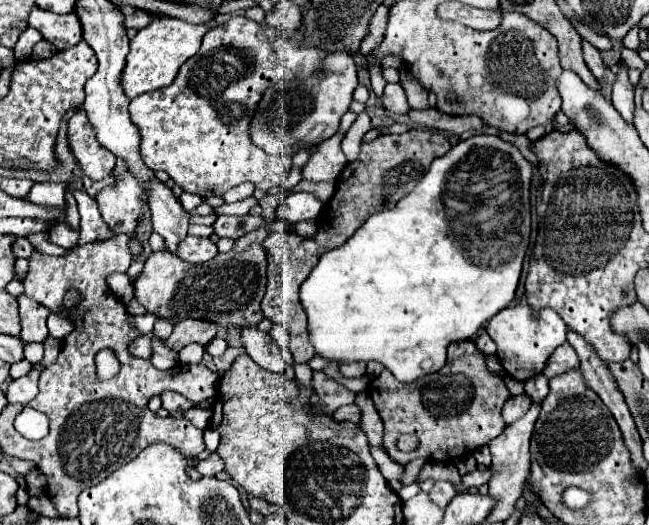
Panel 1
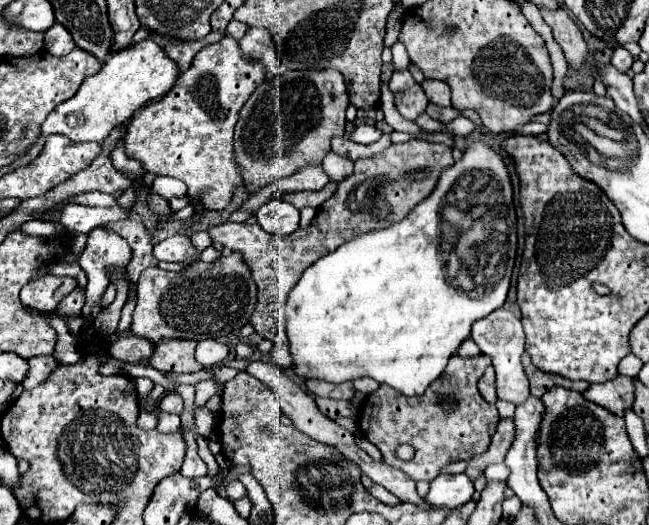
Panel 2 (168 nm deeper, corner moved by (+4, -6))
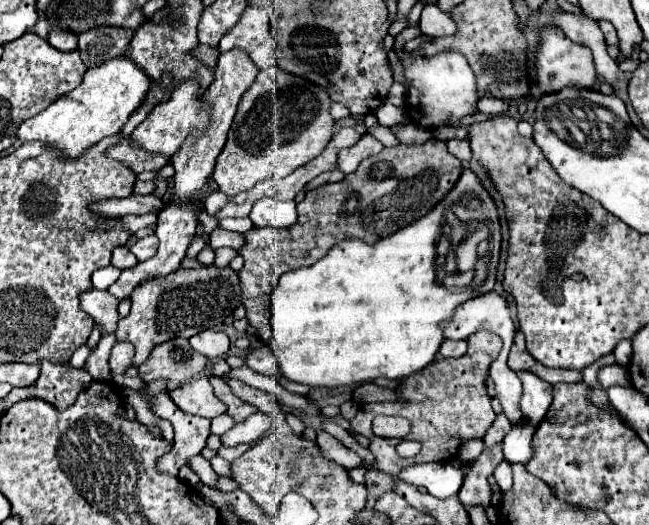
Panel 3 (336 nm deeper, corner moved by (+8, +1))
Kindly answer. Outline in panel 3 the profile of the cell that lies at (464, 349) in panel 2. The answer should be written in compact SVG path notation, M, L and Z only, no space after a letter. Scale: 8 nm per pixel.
M447 339L441 345L439 355L441 357L461 357L465 351L467 351L467 341L451 341L451 339Z

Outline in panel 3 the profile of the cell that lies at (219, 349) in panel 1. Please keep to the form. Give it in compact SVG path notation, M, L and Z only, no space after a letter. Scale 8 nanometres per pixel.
M203 331L197 333L189 339L191 347L205 355L207 359L215 359L215 357L223 357L229 351L229 337L225 333L217 333L217 331Z

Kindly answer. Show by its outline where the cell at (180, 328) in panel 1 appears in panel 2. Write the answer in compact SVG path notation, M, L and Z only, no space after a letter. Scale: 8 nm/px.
M163 340L149 358L149 366L159 372L197 372L203 366L195 360L195 346L193 340Z

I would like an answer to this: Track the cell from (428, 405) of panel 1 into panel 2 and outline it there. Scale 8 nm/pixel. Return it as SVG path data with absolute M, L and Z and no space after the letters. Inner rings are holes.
M485 354L475 358L453 356L445 372L421 396L411 398L381 384L361 406L357 418L359 430L381 450L385 464L403 470L415 482L431 482L451 462L469 460L489 448L489 440L499 424L499 414L497 408L487 404L477 390L477 380L489 364L491 360ZM401 444L411 444L415 448L413 460L405 462L397 458L397 448Z

